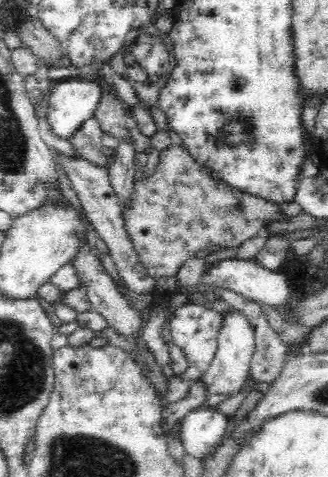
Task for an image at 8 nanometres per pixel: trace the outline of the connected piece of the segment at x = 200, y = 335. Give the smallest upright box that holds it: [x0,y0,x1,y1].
[169,301,222,402]

